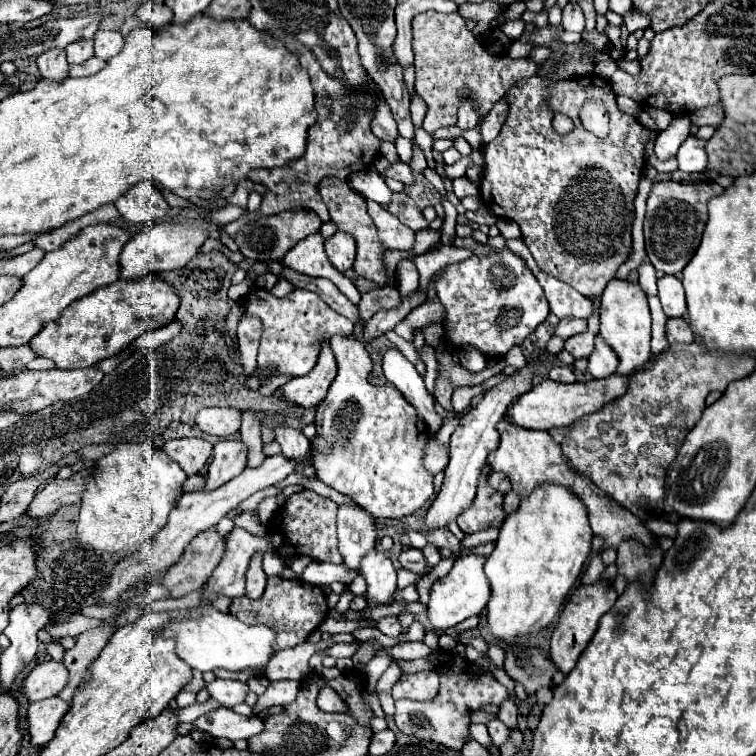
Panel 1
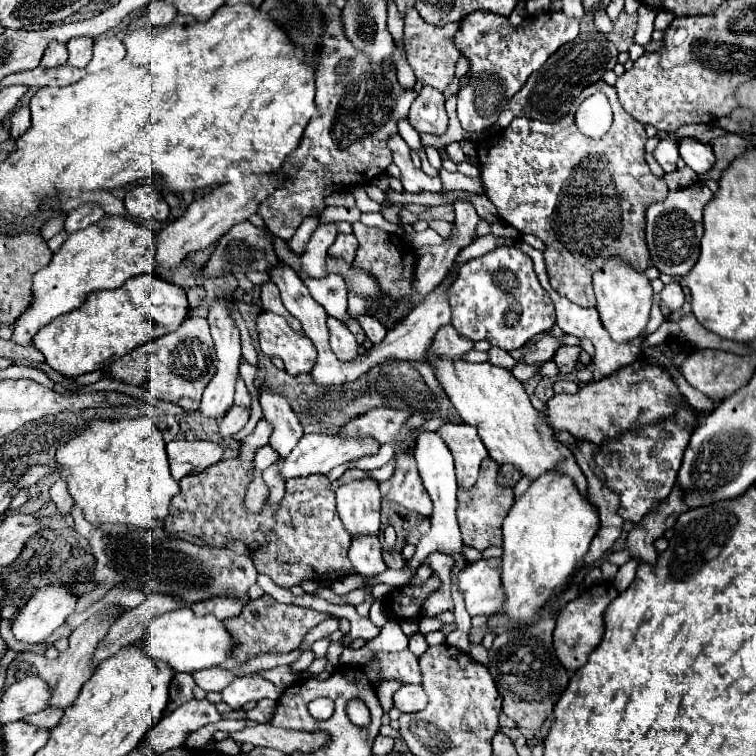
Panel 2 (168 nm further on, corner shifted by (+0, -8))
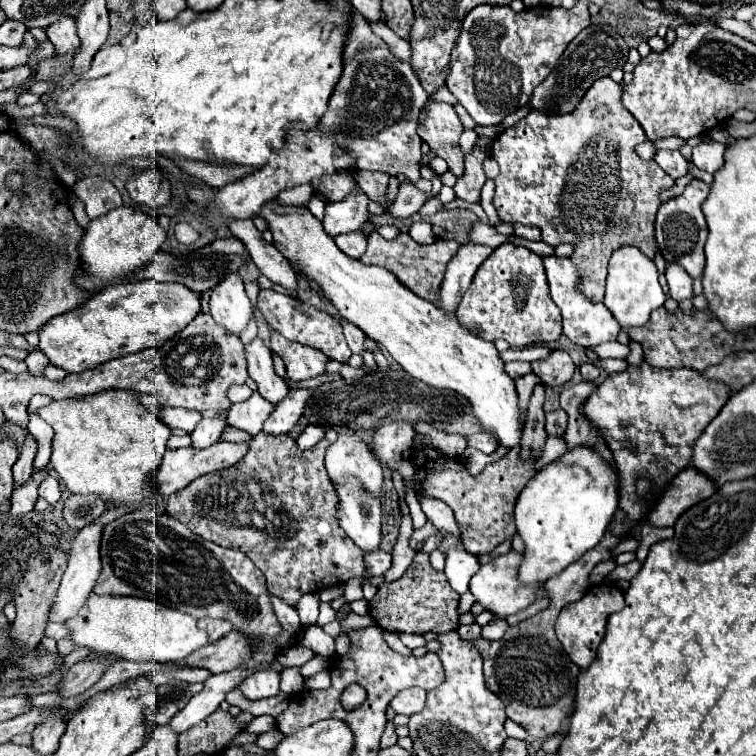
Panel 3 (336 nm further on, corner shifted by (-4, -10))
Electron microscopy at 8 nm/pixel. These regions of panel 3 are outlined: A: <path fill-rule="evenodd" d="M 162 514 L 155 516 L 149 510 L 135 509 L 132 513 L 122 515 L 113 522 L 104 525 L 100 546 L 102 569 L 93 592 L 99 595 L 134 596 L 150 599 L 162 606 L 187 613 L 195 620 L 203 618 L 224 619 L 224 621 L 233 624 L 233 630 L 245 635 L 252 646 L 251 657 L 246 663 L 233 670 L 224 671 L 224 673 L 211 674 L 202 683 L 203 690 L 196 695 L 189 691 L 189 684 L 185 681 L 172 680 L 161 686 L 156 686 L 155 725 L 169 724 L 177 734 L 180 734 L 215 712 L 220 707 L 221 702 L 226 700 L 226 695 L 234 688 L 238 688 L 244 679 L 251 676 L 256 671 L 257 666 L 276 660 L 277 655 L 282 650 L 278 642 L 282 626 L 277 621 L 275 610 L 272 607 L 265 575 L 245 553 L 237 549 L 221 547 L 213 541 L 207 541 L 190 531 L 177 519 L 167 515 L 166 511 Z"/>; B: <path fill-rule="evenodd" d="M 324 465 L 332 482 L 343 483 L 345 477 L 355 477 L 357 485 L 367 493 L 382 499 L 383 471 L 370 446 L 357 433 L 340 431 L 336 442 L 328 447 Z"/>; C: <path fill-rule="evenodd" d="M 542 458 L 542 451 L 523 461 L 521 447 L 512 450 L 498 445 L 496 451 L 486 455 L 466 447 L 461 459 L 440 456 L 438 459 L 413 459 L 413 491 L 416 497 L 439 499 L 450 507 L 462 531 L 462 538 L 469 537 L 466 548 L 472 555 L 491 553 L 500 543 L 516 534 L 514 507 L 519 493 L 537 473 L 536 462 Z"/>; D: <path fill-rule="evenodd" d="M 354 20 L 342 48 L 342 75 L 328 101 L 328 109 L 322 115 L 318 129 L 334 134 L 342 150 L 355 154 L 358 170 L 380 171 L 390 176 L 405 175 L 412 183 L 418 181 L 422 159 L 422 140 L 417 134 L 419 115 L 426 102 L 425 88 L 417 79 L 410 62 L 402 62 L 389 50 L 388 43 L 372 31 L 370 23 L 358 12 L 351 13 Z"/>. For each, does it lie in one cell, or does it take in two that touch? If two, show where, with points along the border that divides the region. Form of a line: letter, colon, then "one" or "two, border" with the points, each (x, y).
A: two, border (192, 694), (189, 700), (170, 719), (169, 723)
B: one
C: two, border (509, 450), (499, 459), (488, 463), (475, 476), (464, 466), (461, 459)
D: one

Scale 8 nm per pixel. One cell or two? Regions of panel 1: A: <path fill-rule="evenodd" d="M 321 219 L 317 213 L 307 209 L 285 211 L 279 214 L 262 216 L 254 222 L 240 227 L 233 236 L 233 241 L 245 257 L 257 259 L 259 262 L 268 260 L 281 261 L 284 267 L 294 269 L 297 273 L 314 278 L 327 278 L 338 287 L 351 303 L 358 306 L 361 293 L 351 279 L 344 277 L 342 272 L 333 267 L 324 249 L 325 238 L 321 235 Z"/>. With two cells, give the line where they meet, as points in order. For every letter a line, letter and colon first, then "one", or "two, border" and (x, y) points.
A: two, border (319, 232), (312, 232), (301, 238), (281, 260)

